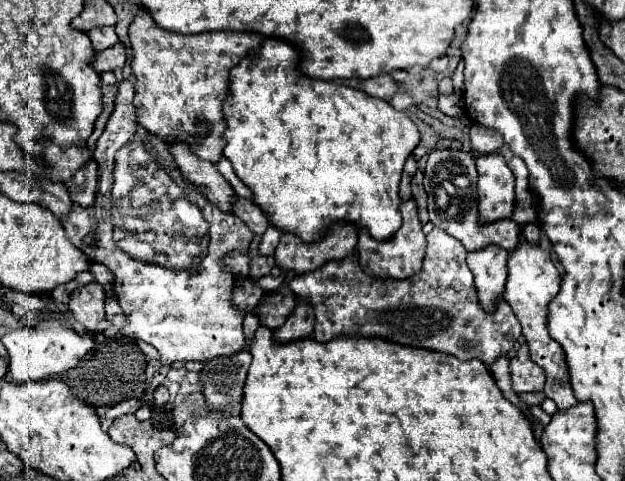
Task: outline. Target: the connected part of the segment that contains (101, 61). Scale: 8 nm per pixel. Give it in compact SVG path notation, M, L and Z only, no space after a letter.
M121 43L101 51L99 55L95 55L93 67L97 69L97 73L105 73L105 71L115 71L115 69L123 69L127 61L127 51Z

